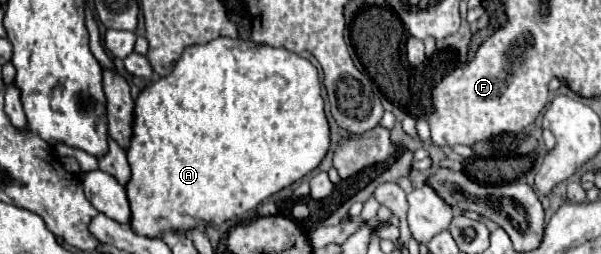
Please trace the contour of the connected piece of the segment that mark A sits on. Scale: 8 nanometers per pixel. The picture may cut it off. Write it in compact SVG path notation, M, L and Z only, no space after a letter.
M219 37L205 45L187 47L169 75L147 85L135 101L133 133L135 135L127 149L127 159L129 159L133 175L125 189L127 189L129 203L131 203L131 229L135 233L147 235L147 237L159 237L163 233L175 233L179 229L193 229L199 223L221 225L233 217L241 217L243 213L255 209L269 195L273 195L273 193L281 191L283 187L289 187L291 183L309 175L323 161L323 157L329 151L329 143L331 143L329 121L323 111L323 97L321 97L321 83L319 83L317 67L309 59L305 59L289 49L255 45L249 39L243 41L243 39L231 39L231 37Z

